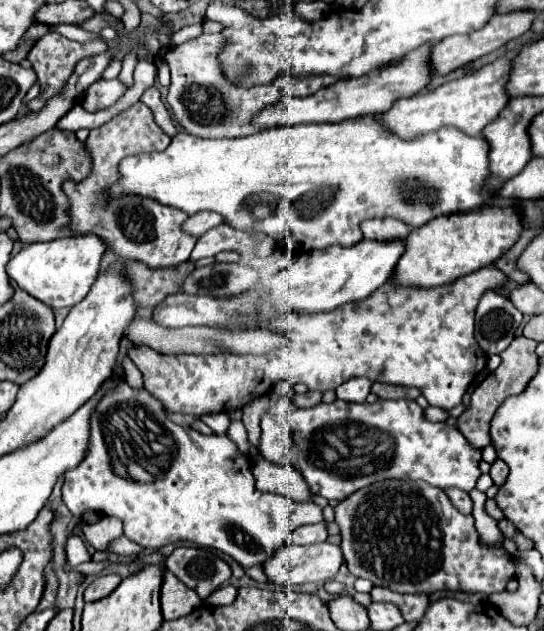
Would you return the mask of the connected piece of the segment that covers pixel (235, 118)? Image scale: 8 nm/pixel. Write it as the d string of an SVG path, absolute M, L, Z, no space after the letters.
M201 34L185 44L169 50L171 86L169 86L169 106L185 132L201 138L235 138L257 132L251 126L251 116L261 108L275 104L281 96L309 96L323 86L337 82L335 76L279 76L273 84L255 88L237 88L233 82L225 80L217 62L217 54L223 40L219 34Z

